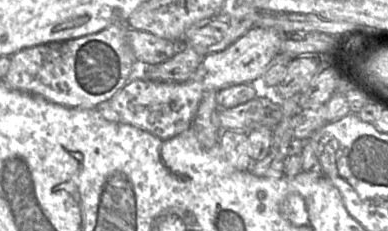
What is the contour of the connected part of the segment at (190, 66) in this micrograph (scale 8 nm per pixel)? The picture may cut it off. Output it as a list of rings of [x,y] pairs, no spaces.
[[[180,45],[180,50],[172,58],[145,66],[145,78],[153,81],[183,82],[194,74],[202,58],[192,47]]]

